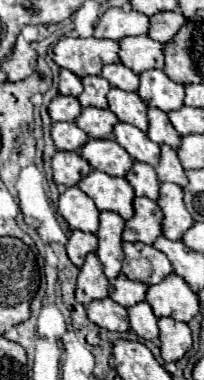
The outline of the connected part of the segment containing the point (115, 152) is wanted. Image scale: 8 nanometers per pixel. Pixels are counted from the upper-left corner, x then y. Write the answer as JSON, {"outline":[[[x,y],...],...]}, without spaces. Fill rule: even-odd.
{"outline":[[[88,138],[88,142],[78,150],[78,154],[94,168],[102,170],[110,176],[126,176],[132,166],[132,158],[116,140],[96,140]]]}

